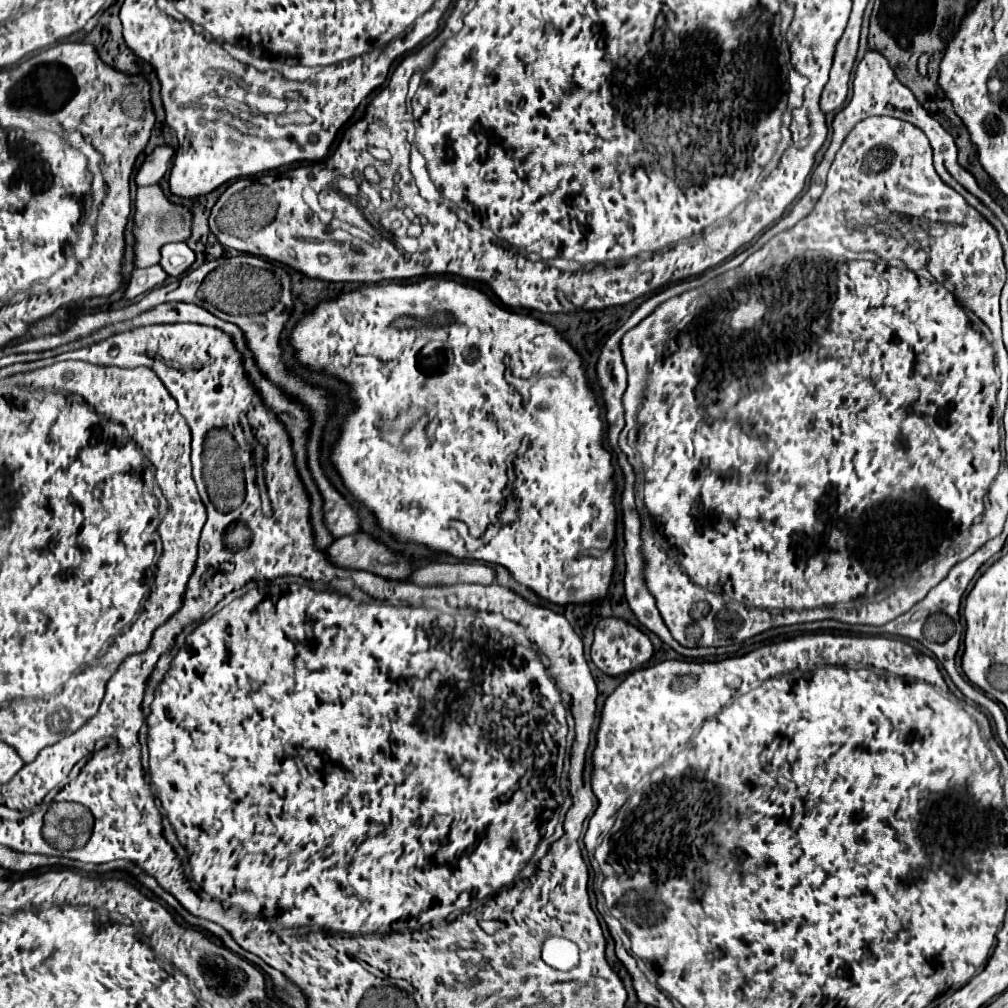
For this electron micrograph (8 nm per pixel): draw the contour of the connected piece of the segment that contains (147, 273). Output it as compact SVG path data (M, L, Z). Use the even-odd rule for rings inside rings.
M152 265L152 267L146 267L146 269L134 269L132 277L130 277L130 281L124 289L124 297L136 299L138 295L162 285L166 277L168 275L164 273L164 269L160 269L160 265Z

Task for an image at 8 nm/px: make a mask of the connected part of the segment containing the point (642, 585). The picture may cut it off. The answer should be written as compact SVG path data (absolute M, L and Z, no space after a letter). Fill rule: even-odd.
M626 529L626 531L624 531L624 539L626 539L626 547L624 547L624 555L626 555L626 577L624 577L624 587L626 587L626 599L628 599L628 605L630 605L630 609L634 611L636 619L638 619L648 631L656 633L666 645L670 645L670 647L672 647L678 655L682 655L682 657L702 659L702 657L708 657L708 655L722 655L724 649L714 649L714 647L686 649L686 647L678 645L678 643L672 639L670 631L666 629L666 625L664 625L664 621L662 621L662 617L660 617L660 611L656 609L656 601L654 601L652 593L648 591L646 581L644 581L644 555L642 555L642 537L640 537L640 531L634 531L634 529L630 531L630 529Z

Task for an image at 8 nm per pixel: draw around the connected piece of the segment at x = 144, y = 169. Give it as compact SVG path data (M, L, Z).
M156 147L144 159L144 163L140 165L140 169L138 169L136 177L134 177L136 185L138 187L142 187L142 185L146 185L146 187L148 185L156 185L164 177L164 173L168 171L168 163L170 163L172 155L174 155L172 147Z

